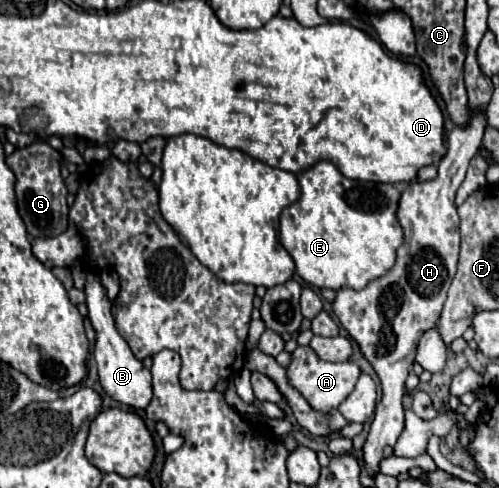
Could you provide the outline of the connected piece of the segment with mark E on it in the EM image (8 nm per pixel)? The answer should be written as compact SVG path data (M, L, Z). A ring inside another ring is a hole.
M318 162L312 168L300 172L298 182L302 190L300 200L282 210L278 236L282 246L296 262L296 272L300 278L318 288L340 290L346 286L352 290L362 290L370 280L384 276L394 266L396 250L404 244L404 232L396 218L400 200L400 190L396 186L350 180L342 176L332 162Z

